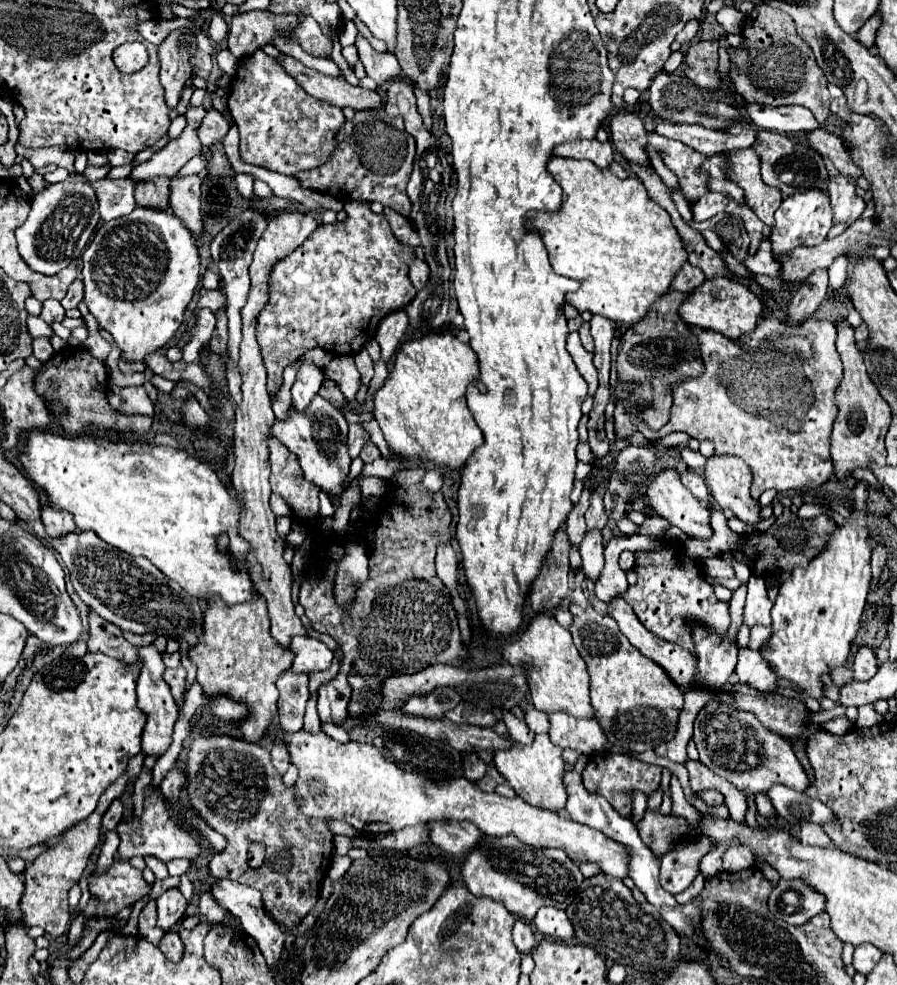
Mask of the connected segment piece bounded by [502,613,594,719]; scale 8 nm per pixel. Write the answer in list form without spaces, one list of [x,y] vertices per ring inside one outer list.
[[[550,613],[536,615],[518,641],[502,647],[502,655],[510,665],[522,665],[528,673],[530,695],[534,707],[542,713],[568,713],[572,717],[594,719],[590,705],[590,675],[586,673],[586,661],[572,643],[570,631],[558,625]]]

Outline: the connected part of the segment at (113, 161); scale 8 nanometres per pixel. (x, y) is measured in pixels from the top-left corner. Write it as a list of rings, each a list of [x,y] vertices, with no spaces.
[[[112,149],[108,151],[108,159],[110,159],[110,165],[116,167],[116,165],[126,165],[126,163],[132,163],[136,155],[134,153],[128,153],[128,151],[118,151],[118,149]]]

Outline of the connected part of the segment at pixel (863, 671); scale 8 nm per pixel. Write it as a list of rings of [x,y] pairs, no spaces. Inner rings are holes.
[[[860,647],[860,651],[856,653],[854,659],[854,679],[856,681],[868,681],[874,677],[874,673],[878,671],[878,661],[876,661],[876,653],[870,647]]]

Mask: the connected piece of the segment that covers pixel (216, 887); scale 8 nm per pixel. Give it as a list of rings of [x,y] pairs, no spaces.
[[[224,879],[224,881],[218,881],[212,885],[212,891],[214,891],[214,897],[218,899],[220,905],[224,905],[232,915],[236,915],[242,923],[242,929],[256,939],[268,967],[276,967],[278,963],[284,961],[284,945],[286,945],[286,939],[284,939],[284,933],[280,931],[280,927],[268,917],[268,913],[264,911],[264,905],[262,905],[262,897],[256,889],[252,887],[246,887],[238,881],[230,881],[230,879]]]

